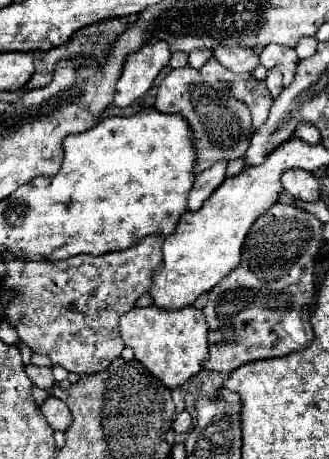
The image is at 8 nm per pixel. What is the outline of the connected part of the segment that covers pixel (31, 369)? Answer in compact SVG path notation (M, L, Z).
M29 364L26 366L26 373L37 387L41 387L41 389L51 389L53 387L52 368Z

